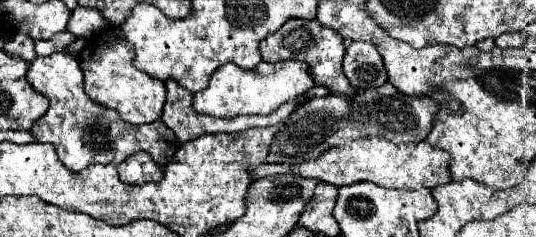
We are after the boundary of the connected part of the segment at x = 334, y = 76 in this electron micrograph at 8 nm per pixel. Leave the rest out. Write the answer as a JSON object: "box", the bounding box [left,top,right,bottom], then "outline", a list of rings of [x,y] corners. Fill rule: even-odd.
{"box":[260,19,356,99],"outline":[[[292,19],[284,23],[276,33],[268,35],[260,43],[262,57],[270,63],[274,61],[284,61],[284,59],[296,59],[296,61],[306,61],[310,67],[310,75],[316,85],[326,87],[330,93],[344,95],[352,99],[356,95],[356,89],[348,83],[344,71],[342,71],[342,59],[344,59],[344,39],[328,27],[322,27],[316,19],[314,21],[302,21],[302,19]]]}

